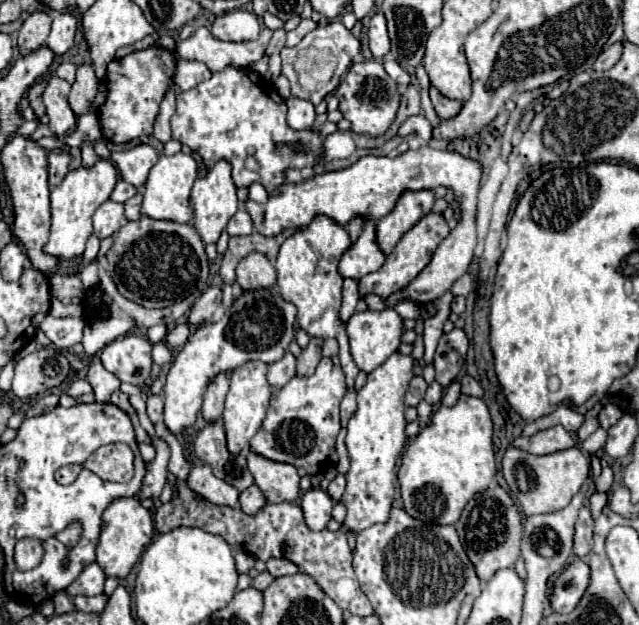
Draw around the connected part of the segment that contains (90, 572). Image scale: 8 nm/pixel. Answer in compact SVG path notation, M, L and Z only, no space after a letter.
M90 563L76 577L76 581L66 589L68 595L100 595L104 589L106 573L98 563Z

